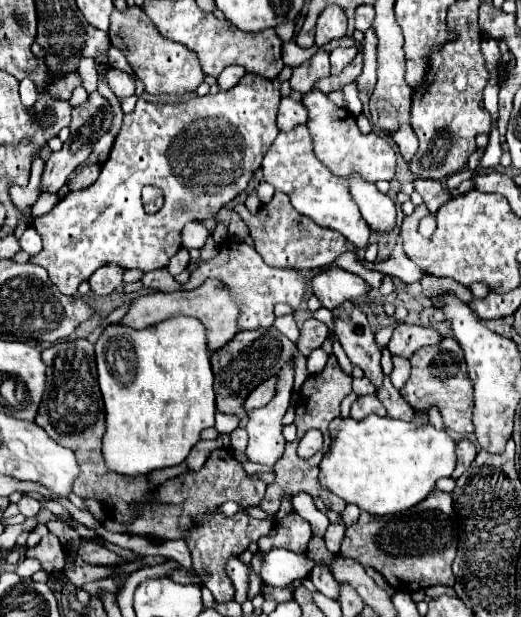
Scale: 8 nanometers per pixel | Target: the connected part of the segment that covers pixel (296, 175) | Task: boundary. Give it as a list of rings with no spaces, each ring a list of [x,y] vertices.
[[[297,126],[291,132],[279,132],[263,158],[261,170],[265,182],[269,182],[275,190],[285,192],[297,212],[313,218],[319,226],[339,230],[351,244],[355,244],[355,248],[367,246],[371,230],[367,222],[363,222],[363,216],[359,214],[359,208],[351,198],[347,180],[335,176],[317,160],[307,126]]]

